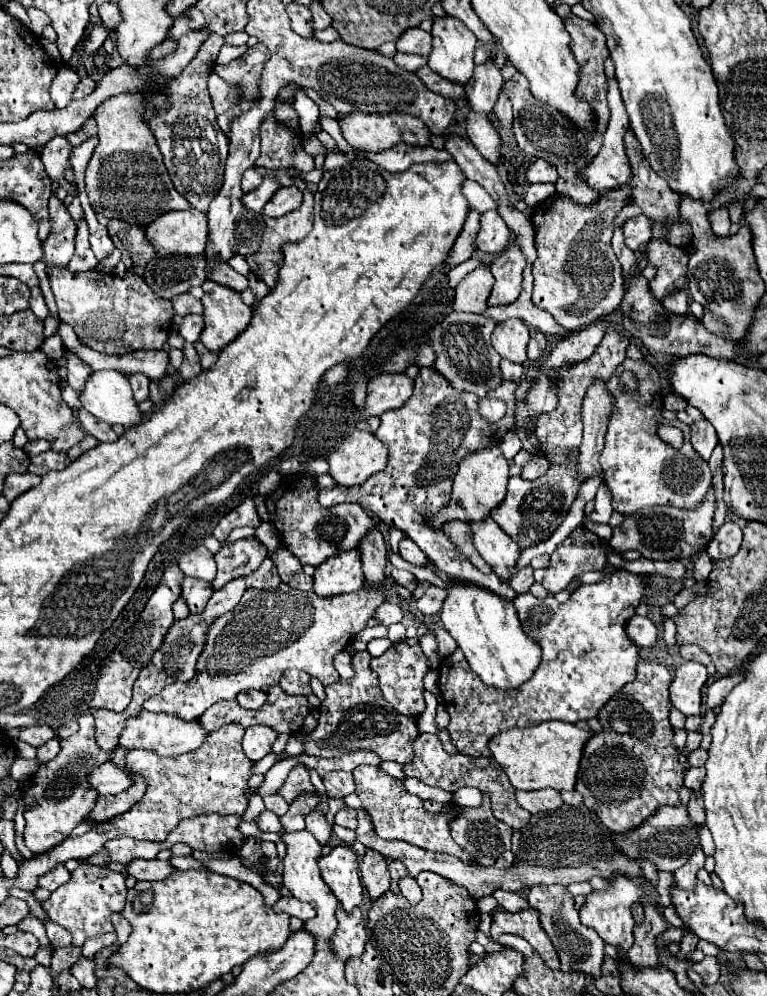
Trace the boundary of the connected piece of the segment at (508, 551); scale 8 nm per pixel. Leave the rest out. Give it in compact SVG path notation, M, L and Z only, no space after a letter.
M485 517L483 521L471 521L469 525L475 549L503 581L509 581L509 571L519 559L517 543L509 539L507 533L491 517Z

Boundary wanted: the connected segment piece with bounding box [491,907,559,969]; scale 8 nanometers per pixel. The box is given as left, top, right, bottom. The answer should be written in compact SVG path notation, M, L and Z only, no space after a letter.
M527 907L519 913L507 913L505 909L497 909L491 923L491 935L497 939L503 933L513 933L527 939L551 969L559 969L559 957L545 929L539 925L539 913L535 913L535 909Z

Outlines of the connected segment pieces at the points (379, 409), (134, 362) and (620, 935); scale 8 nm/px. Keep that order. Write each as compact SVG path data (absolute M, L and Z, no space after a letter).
M379 373L367 385L365 413L379 417L385 409L399 409L411 397L413 387L415 381L405 373Z
M67 323L59 325L57 335L63 339L63 345L67 345L69 349L73 349L73 353L83 357L83 361L87 365L91 365L91 369L95 369L95 371L97 369L115 369L115 371L121 371L125 375L143 373L151 381L161 379L167 371L169 355L165 351L131 351L125 355L99 353L99 351L89 349L83 343L79 343L77 333Z
M615 873L615 877L609 879L609 889L593 891L591 895L585 897L585 903L579 911L581 923L595 929L605 943L611 943L611 945L621 947L623 951L627 951L633 945L633 927L635 927L631 905L635 901L641 901L643 897L651 895L653 891L657 891L657 889L647 879L627 877L625 873Z

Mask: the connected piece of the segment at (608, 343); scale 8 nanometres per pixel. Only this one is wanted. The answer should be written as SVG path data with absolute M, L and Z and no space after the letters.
M607 333L603 337L603 341L599 343L599 347L595 349L595 353L587 361L581 361L579 365L573 365L571 369L563 369L563 377L559 377L559 385L555 385L555 389L559 389L557 407L551 413L541 413L535 419L535 427L533 427L533 433L539 441L539 449L541 449L543 457L547 457L549 463L559 463L559 465L567 463L569 451L579 449L581 431L583 431L583 423L581 423L583 397L593 381L607 381L615 373L617 365L621 365L625 361L627 345L629 345L627 333L625 335L623 333Z

